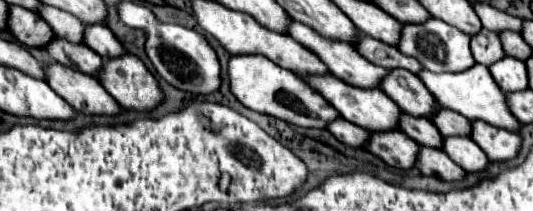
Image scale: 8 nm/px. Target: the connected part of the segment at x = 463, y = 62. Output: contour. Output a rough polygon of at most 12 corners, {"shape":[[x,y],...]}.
{"shape":[[437,17],[403,23],[397,49],[429,71],[475,65],[469,35]]}

